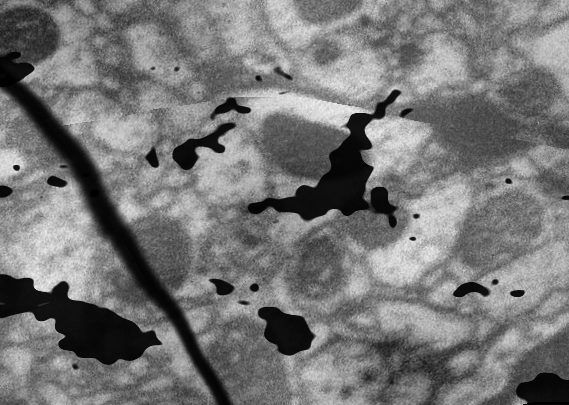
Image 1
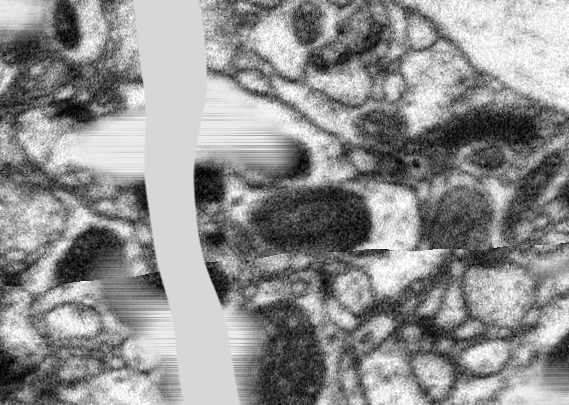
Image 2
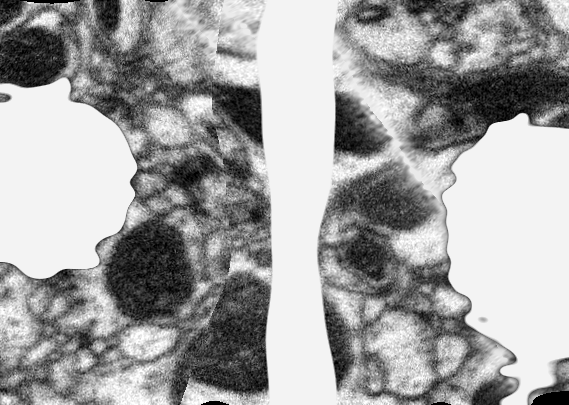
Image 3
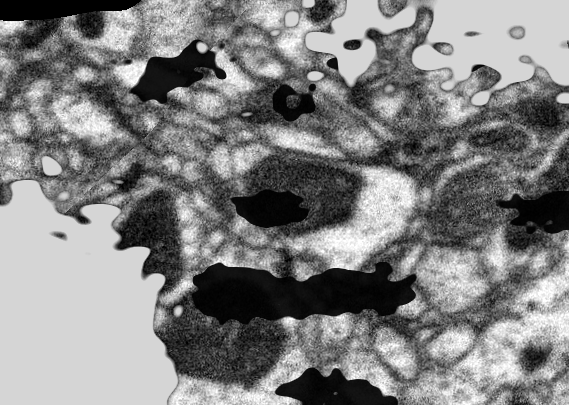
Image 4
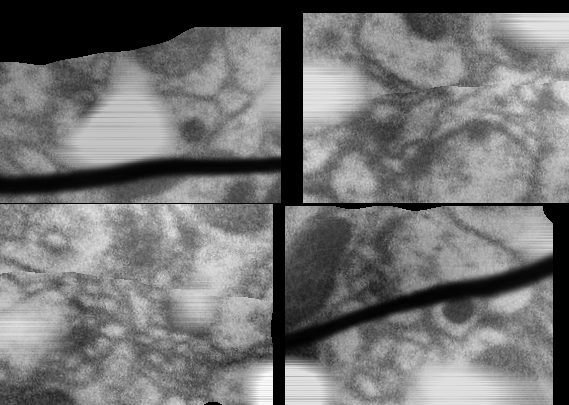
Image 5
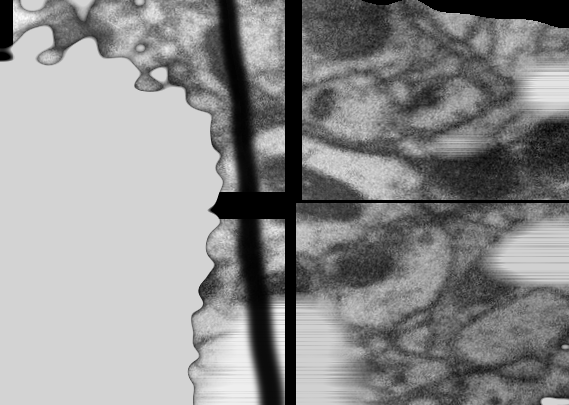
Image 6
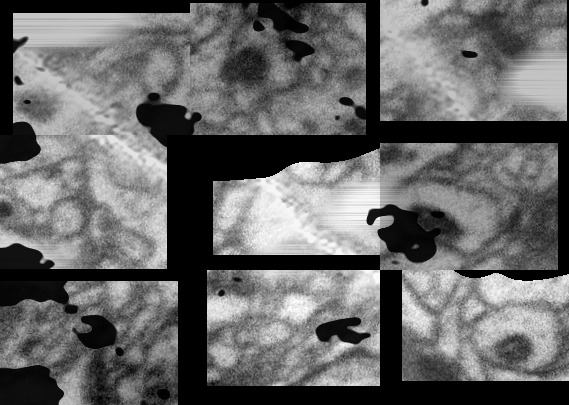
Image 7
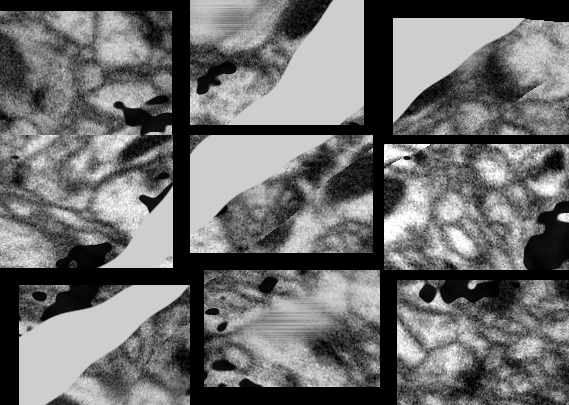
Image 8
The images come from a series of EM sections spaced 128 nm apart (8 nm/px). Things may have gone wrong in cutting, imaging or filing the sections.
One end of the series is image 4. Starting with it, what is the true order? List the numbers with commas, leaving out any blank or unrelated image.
4, 2, 3, 1, 6, 5, 8, 7

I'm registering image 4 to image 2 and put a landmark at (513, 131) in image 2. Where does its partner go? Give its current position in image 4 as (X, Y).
(536, 118)

